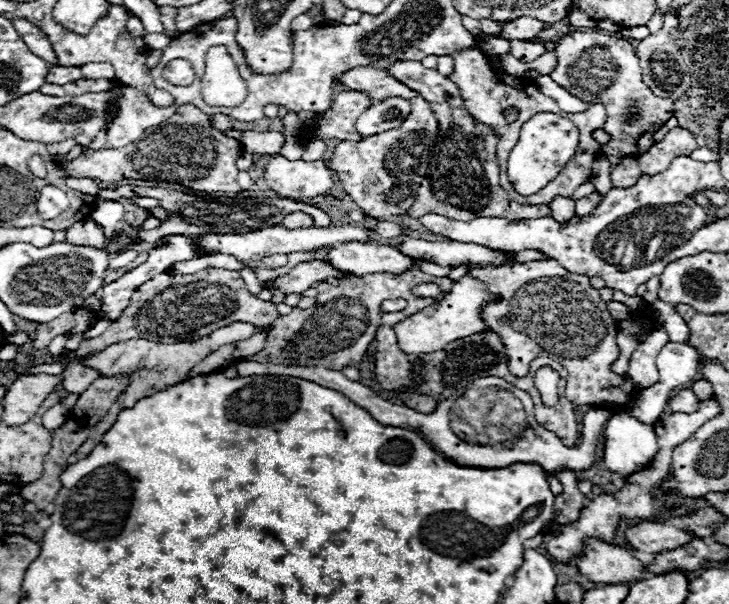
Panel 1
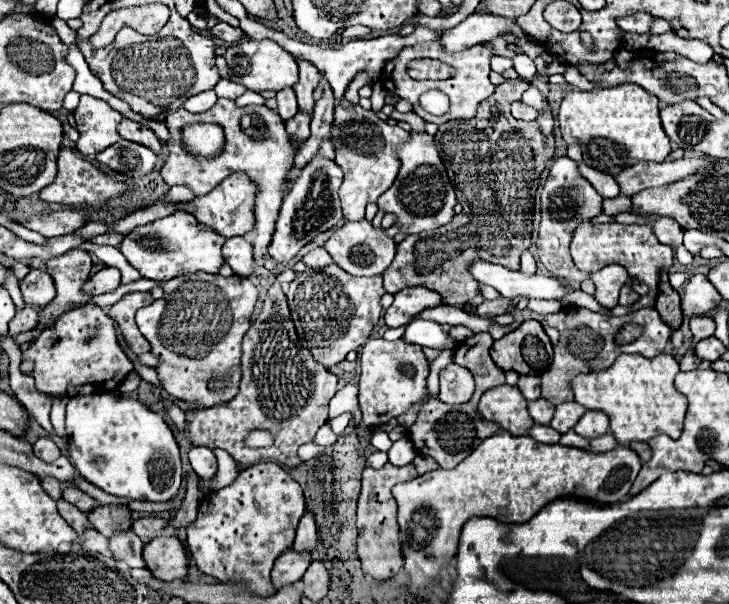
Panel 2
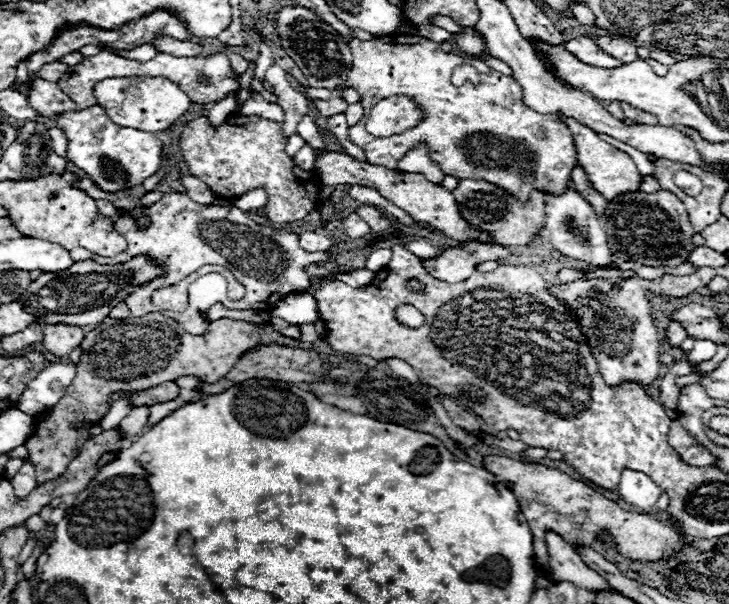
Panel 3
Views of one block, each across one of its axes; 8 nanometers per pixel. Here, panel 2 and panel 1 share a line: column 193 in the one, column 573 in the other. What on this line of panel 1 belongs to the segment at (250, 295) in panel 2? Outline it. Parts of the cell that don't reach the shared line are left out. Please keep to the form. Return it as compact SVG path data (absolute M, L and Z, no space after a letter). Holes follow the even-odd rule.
M552 258L496 264L496 268L472 268L468 276L484 282L488 292L500 296L500 300L488 302L480 314L488 330L500 336L508 370L514 376L526 376L536 356L548 356L568 370L566 396L576 406L616 402L624 408L636 396L636 388L626 374L618 376L610 372L610 364L618 358L616 324L598 290L590 286L588 276L576 276Z

